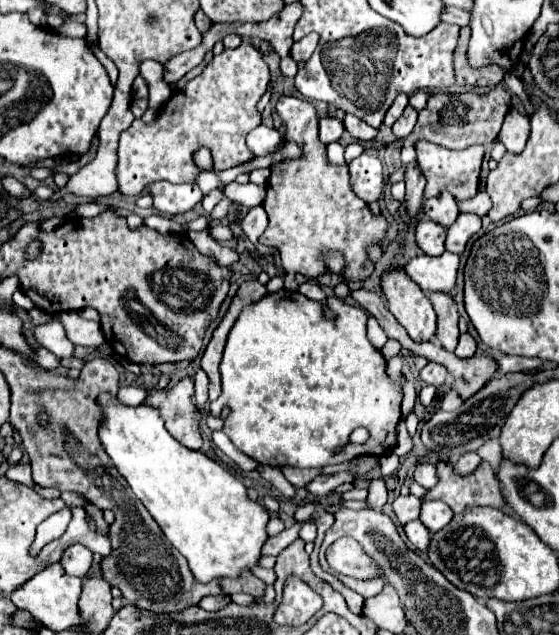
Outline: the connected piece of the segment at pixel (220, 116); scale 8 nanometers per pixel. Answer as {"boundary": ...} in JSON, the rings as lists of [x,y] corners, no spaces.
{"boundary":[[[243,42],[241,46],[233,50],[223,50],[219,56],[213,56],[213,60],[203,68],[203,72],[189,80],[187,86],[179,92],[173,92],[173,96],[161,106],[161,112],[155,122],[145,124],[143,120],[135,120],[119,140],[119,166],[117,166],[117,180],[119,180],[119,192],[127,196],[139,196],[147,184],[167,180],[171,184],[195,184],[199,176],[199,168],[193,162],[193,154],[199,148],[209,148],[213,158],[213,170],[225,170],[227,166],[239,166],[251,162],[255,156],[245,144],[245,136],[261,124],[261,112],[257,110],[257,102],[267,90],[271,72],[267,68],[267,62],[263,60],[261,52],[249,44]]]}

